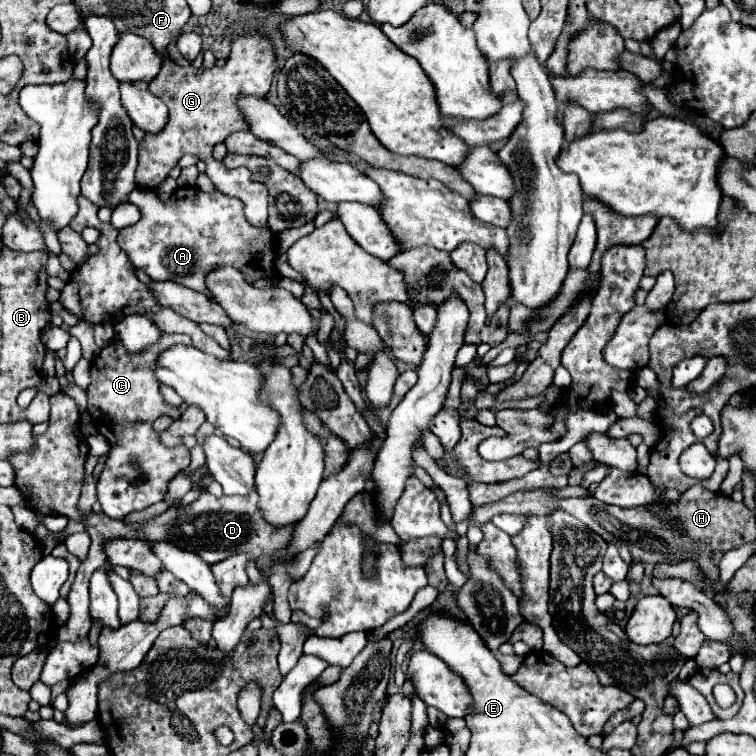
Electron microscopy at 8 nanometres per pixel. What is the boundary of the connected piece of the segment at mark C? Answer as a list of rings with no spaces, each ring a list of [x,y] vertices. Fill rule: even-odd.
[[[162,332],[160,340],[144,348],[140,354],[126,352],[126,348],[114,340],[92,360],[92,382],[86,390],[88,410],[98,432],[106,436],[110,444],[114,444],[98,480],[98,502],[102,504],[104,514],[108,514],[112,520],[122,520],[134,510],[142,510],[160,502],[166,494],[168,482],[190,464],[190,452],[186,446],[164,448],[152,430],[152,422],[158,416],[180,416],[178,408],[164,402],[158,390],[160,384],[156,378],[152,378],[152,362],[158,358],[160,350],[166,350],[174,344],[190,344],[190,338],[184,334]],[[130,458],[136,458],[138,466],[132,468]]]

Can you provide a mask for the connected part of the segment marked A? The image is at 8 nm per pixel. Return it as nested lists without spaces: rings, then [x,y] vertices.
[[[180,188],[168,202],[160,202],[154,192],[132,190],[130,202],[140,206],[142,218],[118,232],[118,244],[130,262],[152,280],[174,280],[192,290],[208,294],[204,274],[212,266],[228,264],[248,274],[248,282],[274,272],[274,238],[270,230],[256,230],[242,212],[242,202],[224,194],[208,194],[198,188]]]

